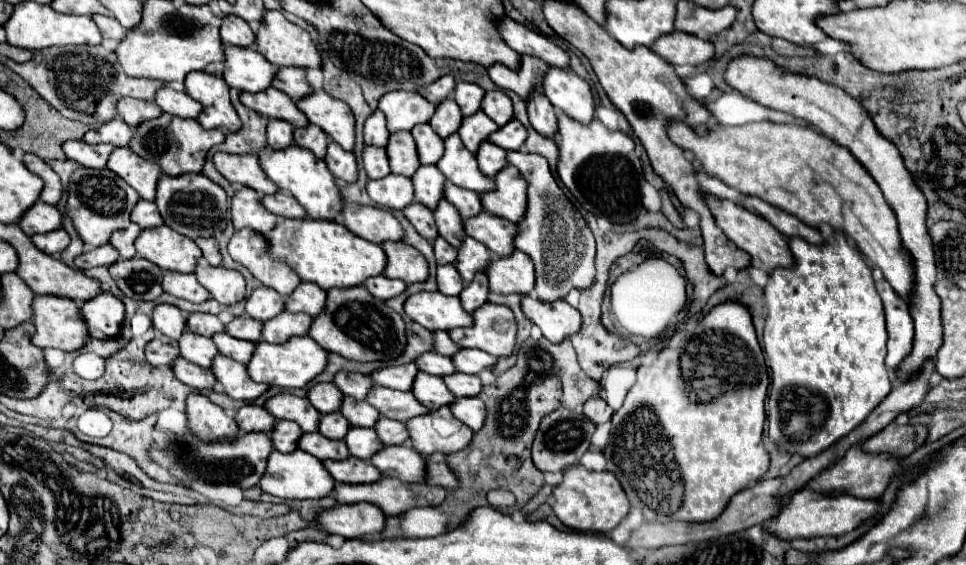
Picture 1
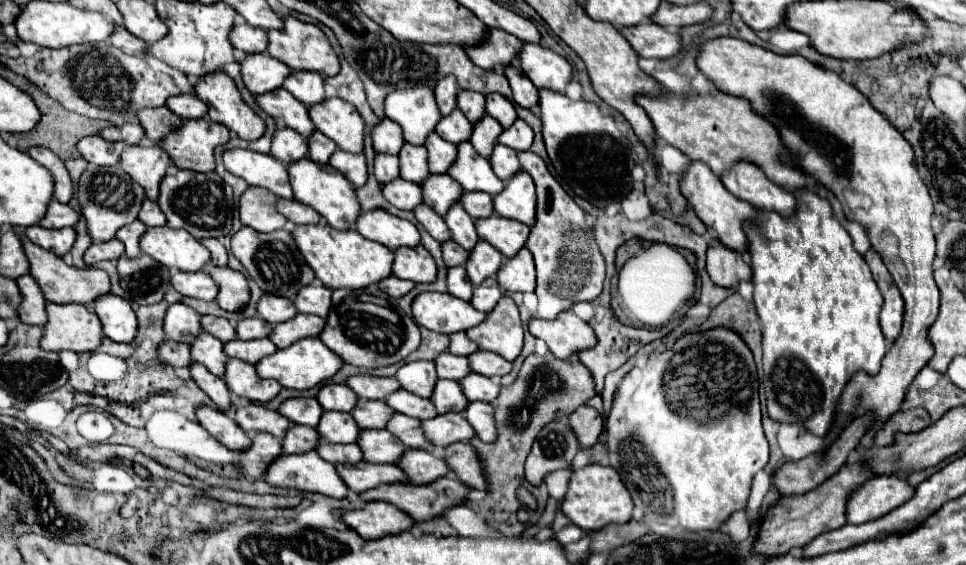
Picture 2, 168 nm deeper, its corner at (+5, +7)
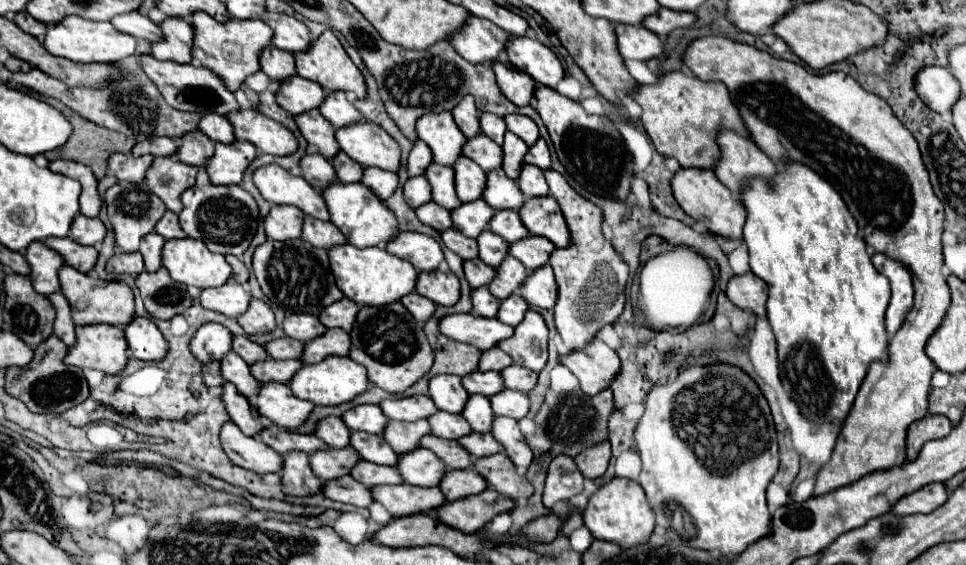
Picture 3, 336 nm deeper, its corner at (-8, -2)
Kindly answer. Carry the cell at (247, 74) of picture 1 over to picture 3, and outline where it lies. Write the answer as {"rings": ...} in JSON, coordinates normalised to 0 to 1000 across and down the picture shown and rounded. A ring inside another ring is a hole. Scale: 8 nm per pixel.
{"rings":[[[303,135],[301,142],[291,145],[291,156],[287,163],[287,181],[299,202],[310,205],[324,191],[330,191],[330,184],[334,184],[336,170],[339,170],[339,163],[330,149],[316,142],[312,135]]]}

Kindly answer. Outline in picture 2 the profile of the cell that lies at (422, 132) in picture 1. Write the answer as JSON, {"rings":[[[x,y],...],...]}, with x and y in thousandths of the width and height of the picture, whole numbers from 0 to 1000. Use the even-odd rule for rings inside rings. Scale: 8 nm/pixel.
{"rings":[[[445,235],[441,242],[441,264],[443,264],[443,288],[447,306],[462,306],[466,288],[472,281],[472,257],[462,253],[451,235]]]}

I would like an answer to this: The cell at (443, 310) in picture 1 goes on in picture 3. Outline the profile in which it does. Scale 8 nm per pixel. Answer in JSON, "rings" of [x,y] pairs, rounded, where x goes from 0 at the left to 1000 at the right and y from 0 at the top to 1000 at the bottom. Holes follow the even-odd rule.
{"rings":[[[467,556],[454,566],[454,581],[461,595],[494,612],[498,619],[510,616],[531,591],[531,581],[514,563],[492,563],[490,556]]]}

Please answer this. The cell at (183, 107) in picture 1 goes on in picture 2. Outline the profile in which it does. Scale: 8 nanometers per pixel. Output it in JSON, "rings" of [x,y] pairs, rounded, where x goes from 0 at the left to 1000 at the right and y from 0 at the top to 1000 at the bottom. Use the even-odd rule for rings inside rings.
{"rings":[[[180,168],[178,175],[172,175],[172,189],[182,200],[188,211],[207,211],[213,204],[215,189],[209,182],[203,168]]]}

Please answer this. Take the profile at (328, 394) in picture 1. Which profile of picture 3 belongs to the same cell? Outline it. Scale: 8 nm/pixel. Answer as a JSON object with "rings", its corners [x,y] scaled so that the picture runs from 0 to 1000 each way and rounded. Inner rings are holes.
{"rings":[[[378,715],[378,719],[367,719],[365,726],[357,729],[355,747],[361,754],[361,761],[372,761],[372,765],[382,765],[396,772],[401,758],[401,736],[396,736],[392,719]]]}

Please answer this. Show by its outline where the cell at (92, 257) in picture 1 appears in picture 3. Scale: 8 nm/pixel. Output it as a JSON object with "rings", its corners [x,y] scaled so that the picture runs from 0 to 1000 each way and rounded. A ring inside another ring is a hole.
{"rings":[[[138,446],[138,450],[119,450],[117,457],[113,457],[111,464],[111,481],[121,481],[121,485],[136,485],[136,488],[142,488],[146,485],[150,474],[148,474],[148,457],[144,446]]]}

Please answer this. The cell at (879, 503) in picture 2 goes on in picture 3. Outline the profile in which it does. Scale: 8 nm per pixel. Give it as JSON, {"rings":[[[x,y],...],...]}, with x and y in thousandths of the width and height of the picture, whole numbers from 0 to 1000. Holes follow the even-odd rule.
{"rings":[[[966,853],[955,860],[953,867],[945,871],[943,878],[933,881],[922,903],[931,913],[939,913],[939,910],[960,910],[966,906],[968,899],[972,899],[974,892],[980,888],[980,860],[978,853]]]}

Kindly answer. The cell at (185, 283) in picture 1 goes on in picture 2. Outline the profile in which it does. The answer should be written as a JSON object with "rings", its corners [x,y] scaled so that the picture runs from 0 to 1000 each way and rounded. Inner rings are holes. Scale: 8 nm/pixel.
{"rings":[[[184,480],[184,483],[178,487],[176,504],[188,522],[209,529],[209,533],[222,533],[224,519],[226,519],[224,501],[212,480],[203,480],[203,483]]]}

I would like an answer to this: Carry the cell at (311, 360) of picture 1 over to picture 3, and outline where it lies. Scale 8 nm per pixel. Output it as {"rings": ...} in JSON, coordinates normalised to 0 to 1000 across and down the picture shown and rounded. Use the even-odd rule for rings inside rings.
{"rings":[[[341,630],[339,637],[330,644],[316,644],[305,669],[301,673],[301,690],[307,704],[322,708],[328,719],[351,719],[367,708],[372,697],[380,690],[382,669],[380,669],[380,651],[374,644],[365,641],[363,634],[351,634],[351,630]]]}

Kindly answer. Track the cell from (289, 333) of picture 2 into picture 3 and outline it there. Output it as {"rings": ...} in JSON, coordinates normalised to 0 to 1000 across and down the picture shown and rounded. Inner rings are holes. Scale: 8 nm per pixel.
{"rings":[[[343,581],[334,595],[316,609],[314,644],[328,644],[339,630],[361,630],[363,598],[353,581]]]}

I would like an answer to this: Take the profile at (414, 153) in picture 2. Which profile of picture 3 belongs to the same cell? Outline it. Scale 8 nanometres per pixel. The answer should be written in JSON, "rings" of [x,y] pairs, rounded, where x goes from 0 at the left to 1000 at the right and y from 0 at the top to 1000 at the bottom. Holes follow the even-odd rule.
{"rings":[[[446,290],[442,297],[442,319],[448,333],[448,358],[463,372],[475,368],[477,354],[471,347],[471,304],[457,290]]]}

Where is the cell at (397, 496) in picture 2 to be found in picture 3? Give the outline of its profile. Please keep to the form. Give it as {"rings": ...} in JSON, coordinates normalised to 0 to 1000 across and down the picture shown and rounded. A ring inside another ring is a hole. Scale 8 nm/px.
{"rings":[[[504,864],[498,874],[461,888],[457,899],[452,899],[454,920],[465,927],[467,935],[479,938],[479,942],[494,942],[500,938],[514,910],[529,906],[533,899],[533,888],[508,864]]]}

